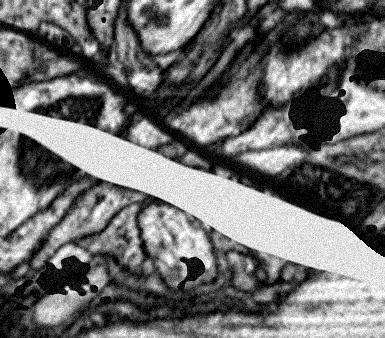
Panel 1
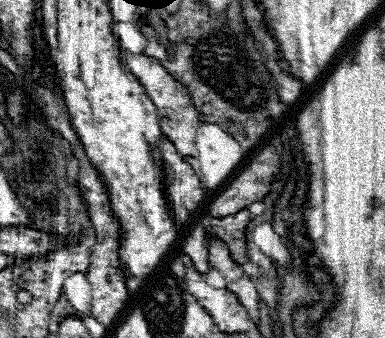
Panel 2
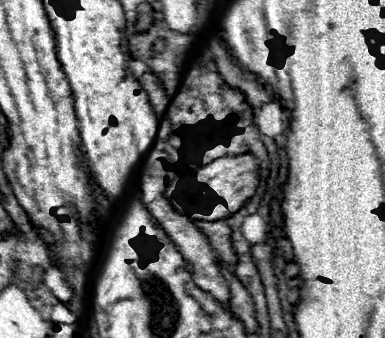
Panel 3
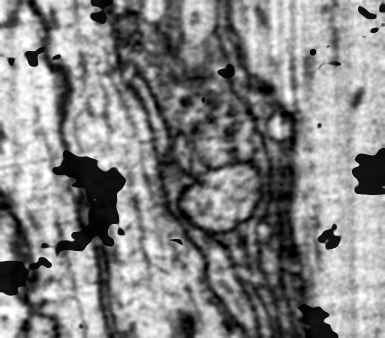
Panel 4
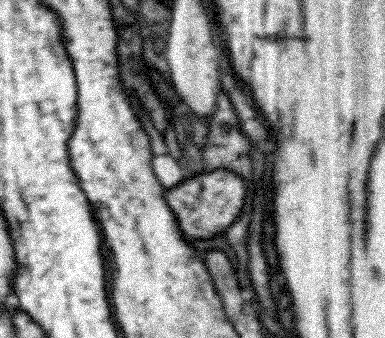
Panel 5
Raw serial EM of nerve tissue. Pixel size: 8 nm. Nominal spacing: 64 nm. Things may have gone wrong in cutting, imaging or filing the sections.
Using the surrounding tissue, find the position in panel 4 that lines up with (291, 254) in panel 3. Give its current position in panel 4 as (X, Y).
(307, 262)

